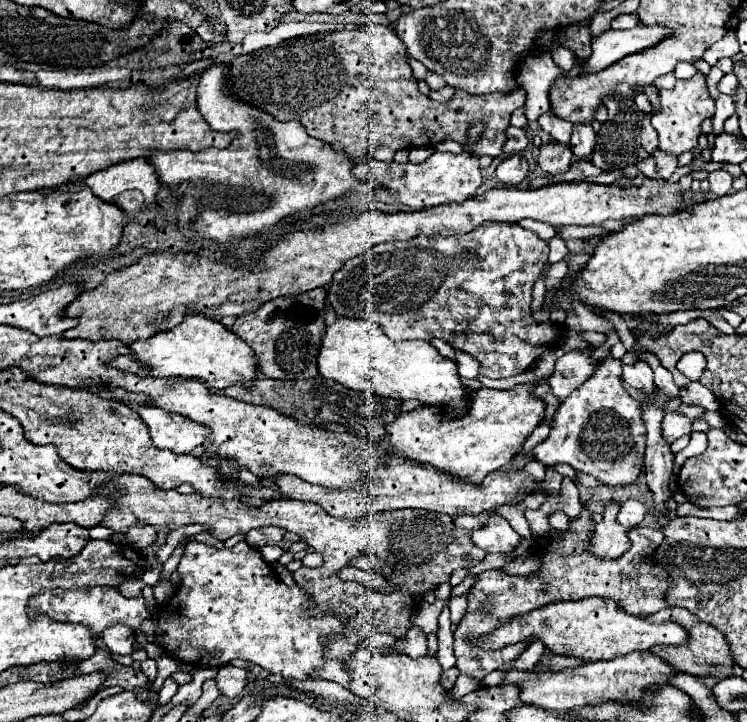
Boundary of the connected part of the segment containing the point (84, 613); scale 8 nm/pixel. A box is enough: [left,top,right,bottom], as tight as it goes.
[31,587,147,635]

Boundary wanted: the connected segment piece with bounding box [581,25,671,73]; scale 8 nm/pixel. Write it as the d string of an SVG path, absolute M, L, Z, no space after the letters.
M637 25L633 29L625 31L615 31L609 29L607 33L601 33L599 37L593 39L593 53L591 57L581 63L583 73L595 73L601 71L613 63L617 63L621 57L645 51L649 47L655 47L663 39L671 37L671 29L661 27L661 25Z

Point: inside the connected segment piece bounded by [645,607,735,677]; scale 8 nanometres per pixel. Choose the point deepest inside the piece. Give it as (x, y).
(706, 653)

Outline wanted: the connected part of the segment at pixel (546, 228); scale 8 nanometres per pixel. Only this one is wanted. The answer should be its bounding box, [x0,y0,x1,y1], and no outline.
[518,219,556,241]

